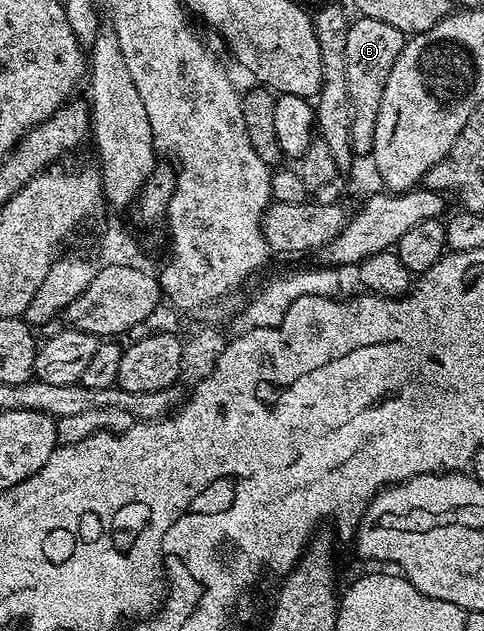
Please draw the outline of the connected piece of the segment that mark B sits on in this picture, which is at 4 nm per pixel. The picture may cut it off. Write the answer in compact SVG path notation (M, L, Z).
M360 16L353 19L346 34L346 81L349 86L350 104L353 107L353 117L350 125L350 142L357 157L367 157L374 146L374 126L378 122L378 106L382 102L382 90L386 86L386 78L390 78L390 70L404 49L405 33L394 26L386 26L386 22L378 22L369 16Z

